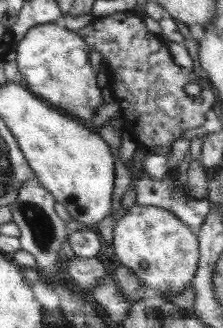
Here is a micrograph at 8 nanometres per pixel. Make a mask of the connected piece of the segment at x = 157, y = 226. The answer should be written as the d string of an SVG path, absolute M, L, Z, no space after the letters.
M136 206L126 210L113 228L113 246L121 266L130 269L159 295L169 291L181 293L190 286L198 272L198 239L176 213L150 206Z

